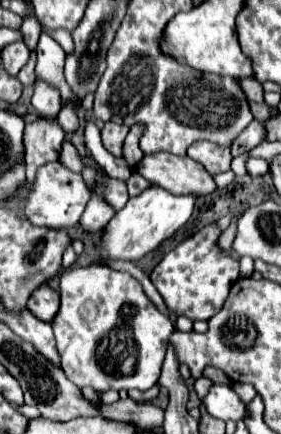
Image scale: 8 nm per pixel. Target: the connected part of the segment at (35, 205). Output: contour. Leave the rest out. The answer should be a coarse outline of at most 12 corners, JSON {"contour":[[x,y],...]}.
{"contour":[[47,163],[27,197],[39,227],[79,225],[91,189]]}

